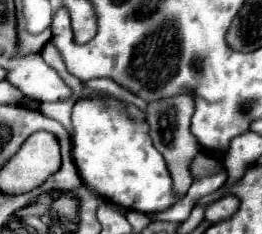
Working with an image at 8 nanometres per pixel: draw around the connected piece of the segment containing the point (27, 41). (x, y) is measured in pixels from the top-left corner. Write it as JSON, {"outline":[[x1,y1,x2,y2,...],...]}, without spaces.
{"outline":[[19,18,19,26,17,26,17,56,27,56,33,52,41,52,43,46,52,38,50,28,41,34,29,34,27,30,23,30,23,22]]}

